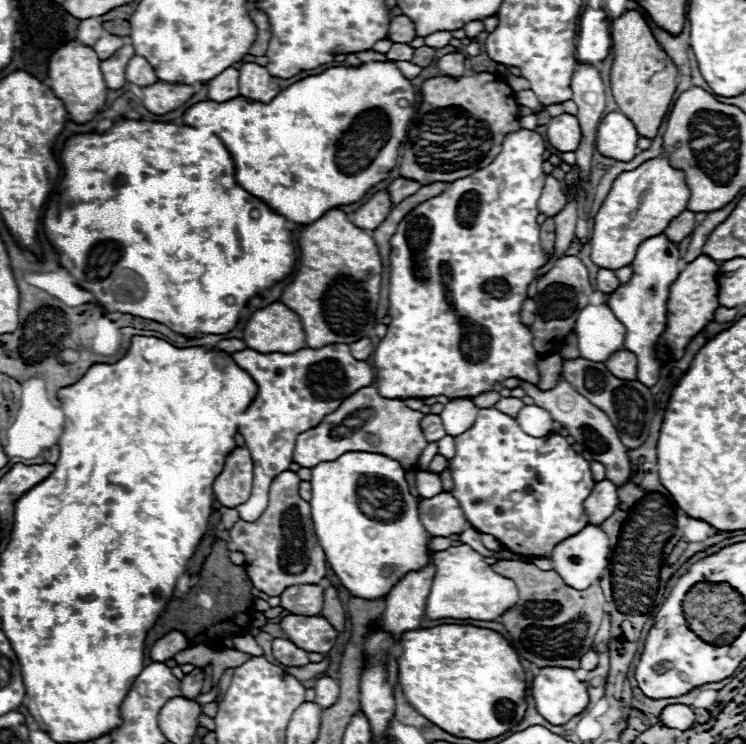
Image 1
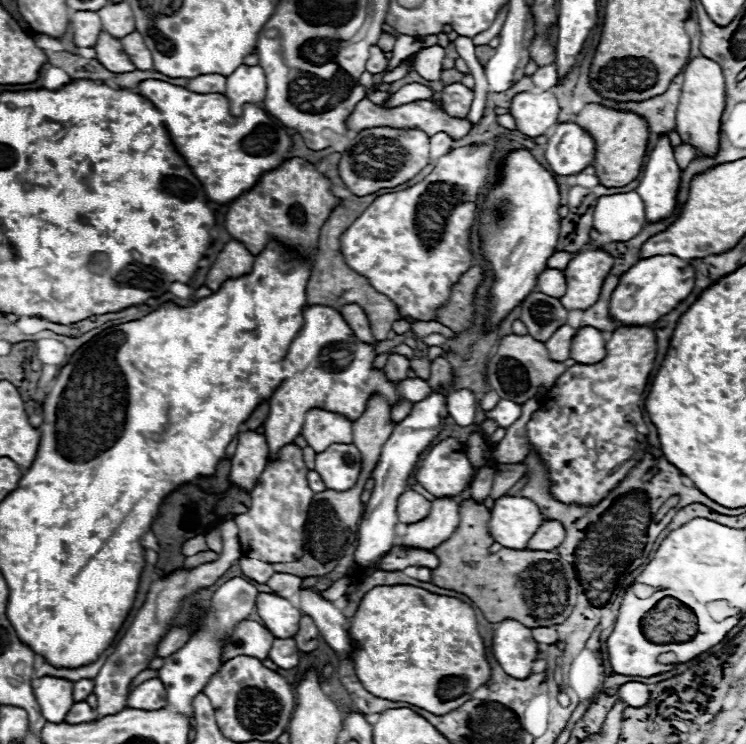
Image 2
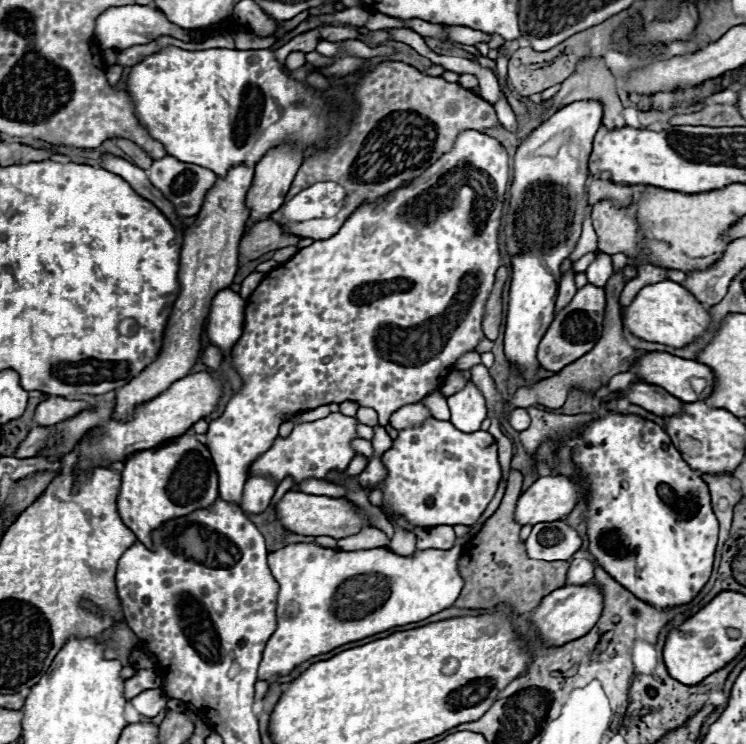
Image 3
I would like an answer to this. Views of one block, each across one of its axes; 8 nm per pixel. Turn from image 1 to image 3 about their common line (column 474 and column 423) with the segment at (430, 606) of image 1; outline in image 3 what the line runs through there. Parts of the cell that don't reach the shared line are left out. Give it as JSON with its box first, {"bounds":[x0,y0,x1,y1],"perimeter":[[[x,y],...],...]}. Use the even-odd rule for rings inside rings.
{"bounds":[258,544,464,680],"perimeter":[[[290,544],[272,552],[268,564],[280,584],[278,628],[264,648],[258,680],[288,674],[312,656],[394,626],[420,622],[450,608],[464,586],[458,574],[460,550],[458,546],[450,550],[416,550],[414,558],[406,558],[386,548],[336,552],[316,544]],[[346,580],[348,590],[338,590]]]}

